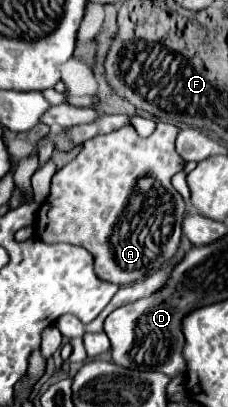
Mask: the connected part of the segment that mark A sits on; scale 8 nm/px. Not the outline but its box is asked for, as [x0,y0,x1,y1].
[36,122,186,286]

